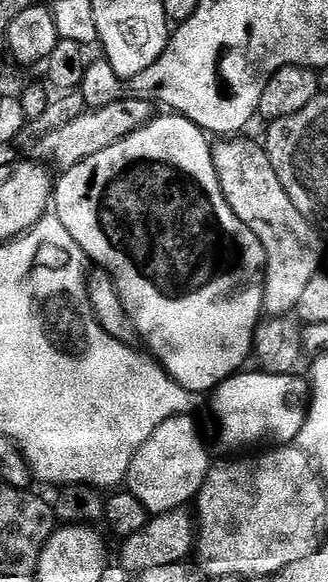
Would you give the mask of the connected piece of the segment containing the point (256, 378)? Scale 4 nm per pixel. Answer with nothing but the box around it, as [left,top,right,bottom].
[54,115,308,449]

